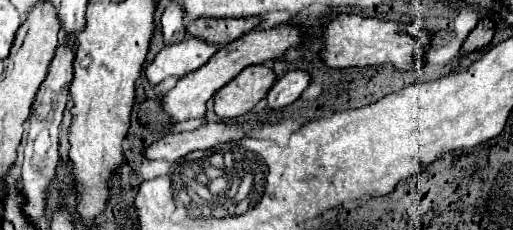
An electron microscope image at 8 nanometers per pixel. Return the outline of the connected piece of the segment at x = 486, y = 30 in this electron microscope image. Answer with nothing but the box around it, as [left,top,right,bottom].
[462,18,496,54]

